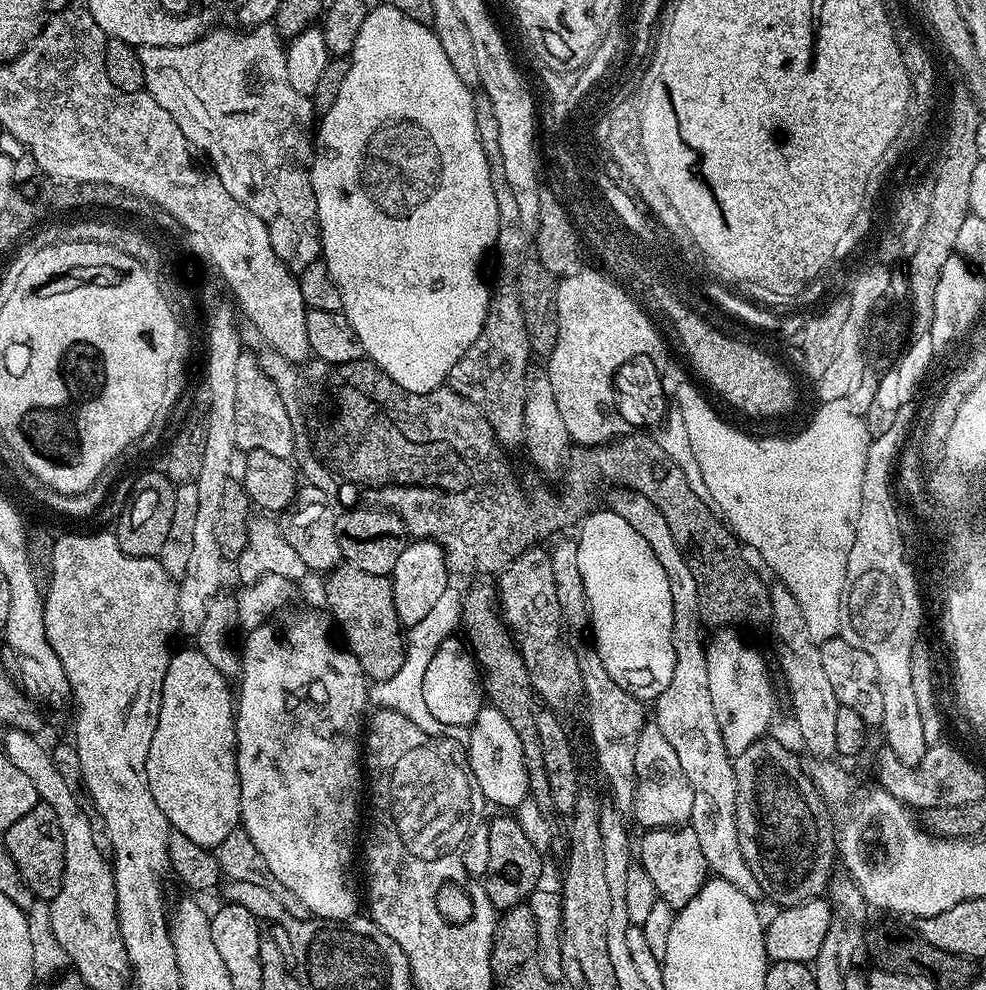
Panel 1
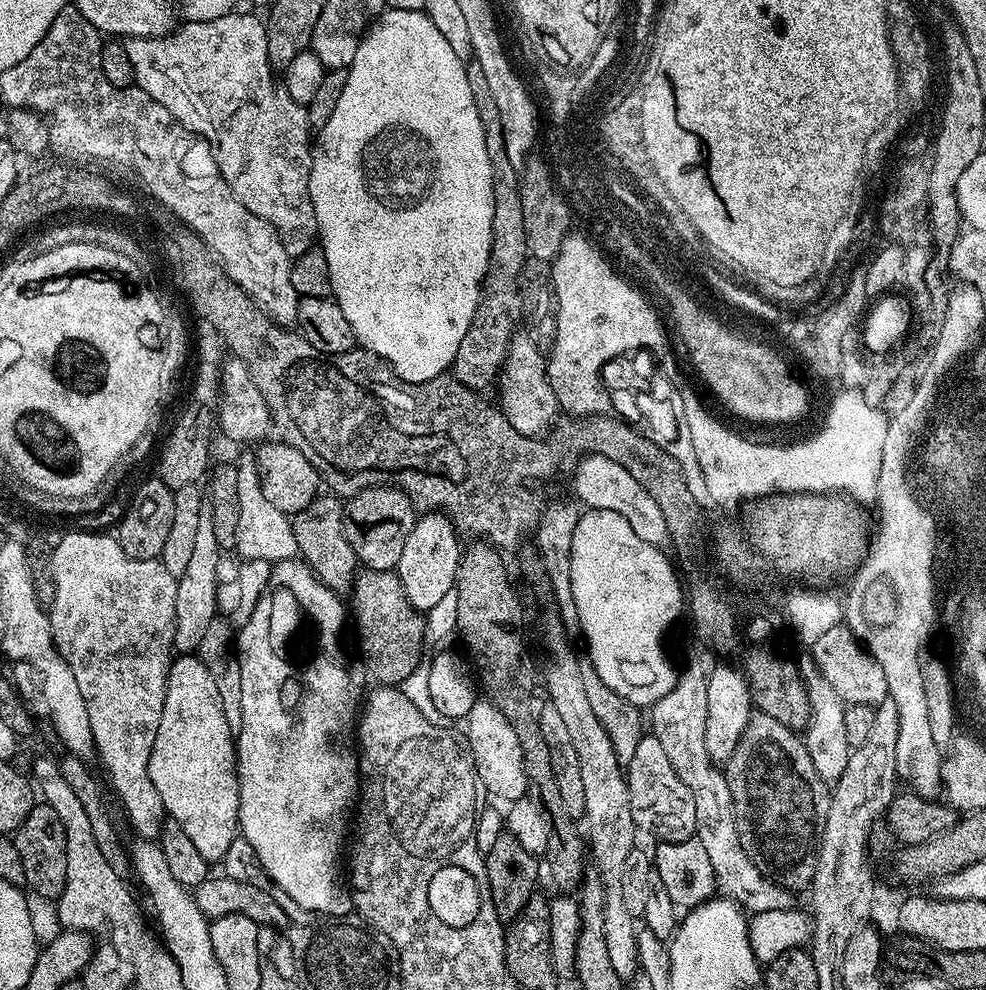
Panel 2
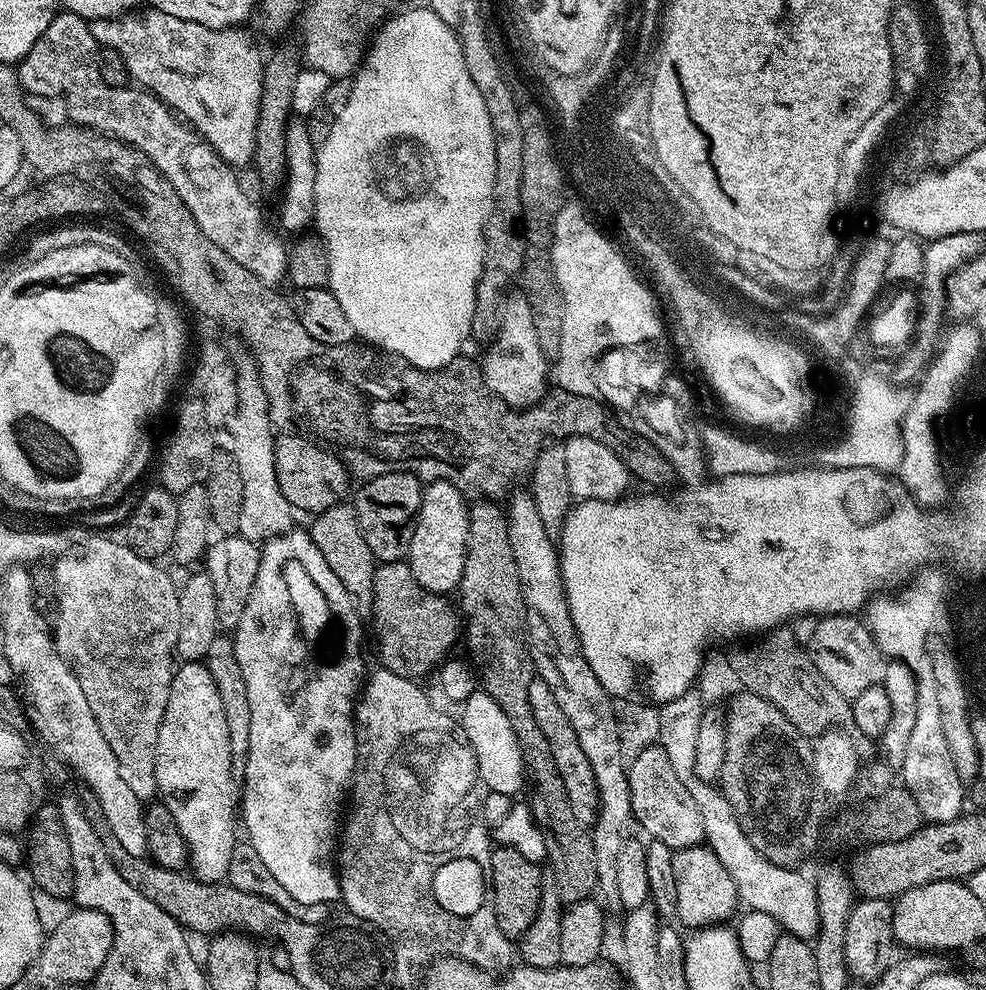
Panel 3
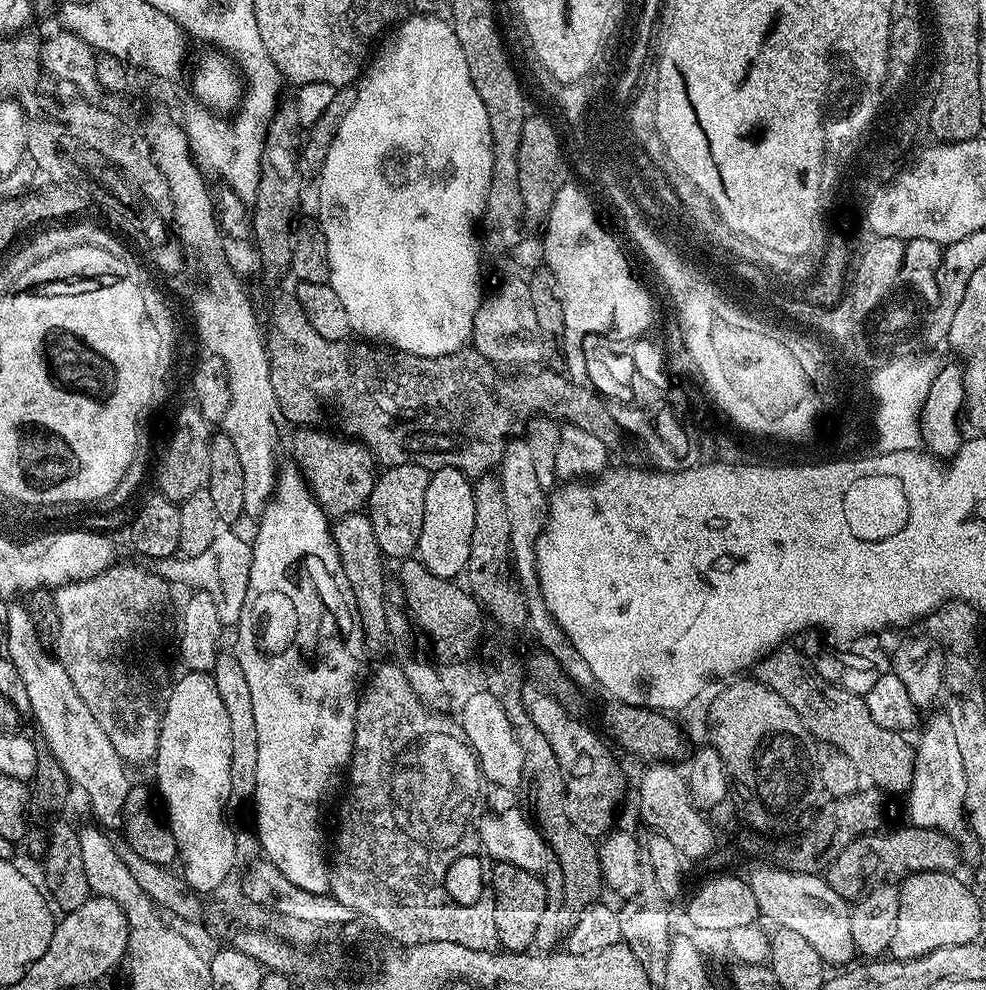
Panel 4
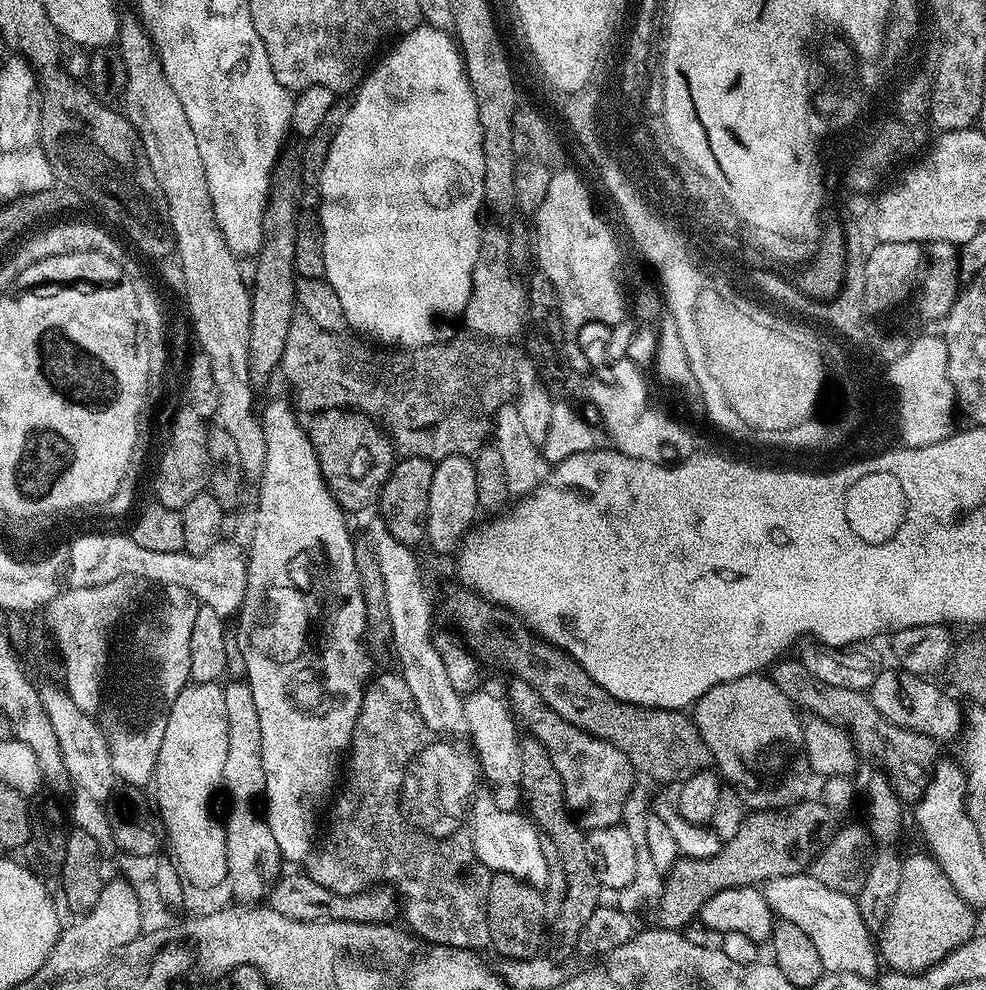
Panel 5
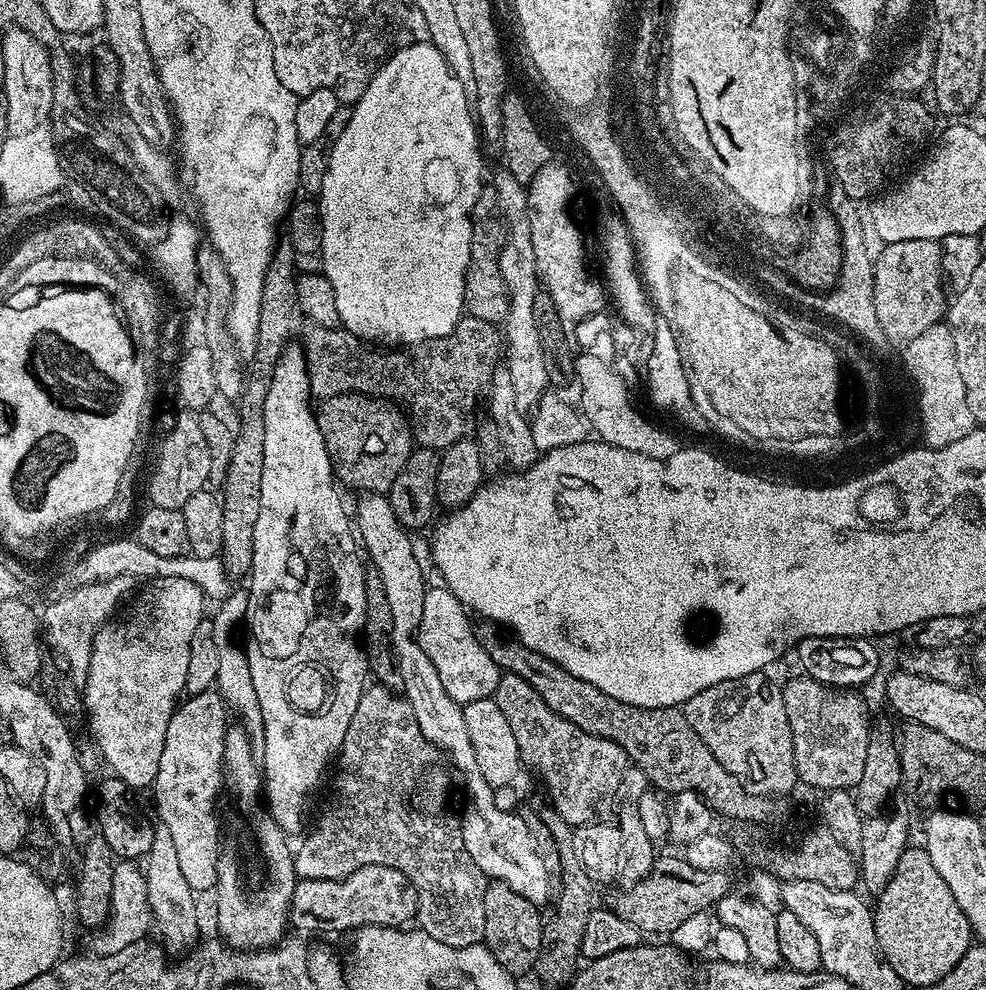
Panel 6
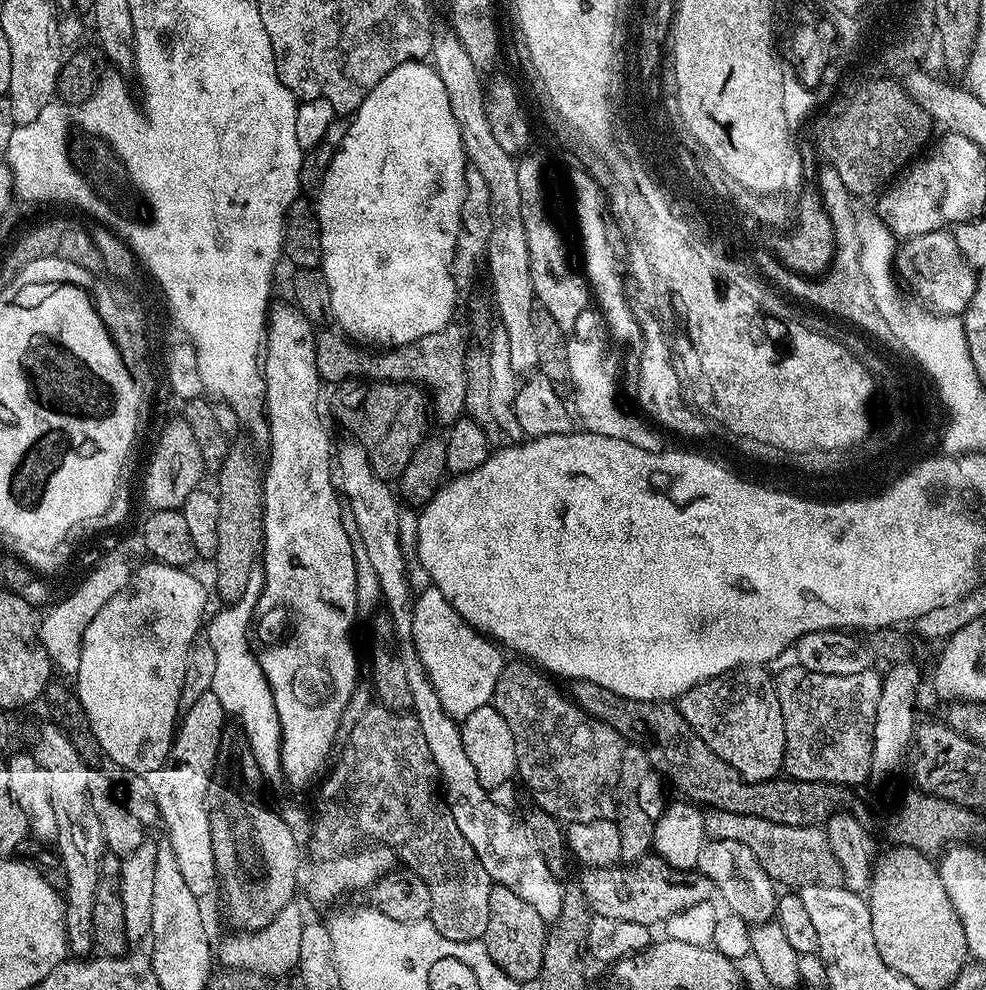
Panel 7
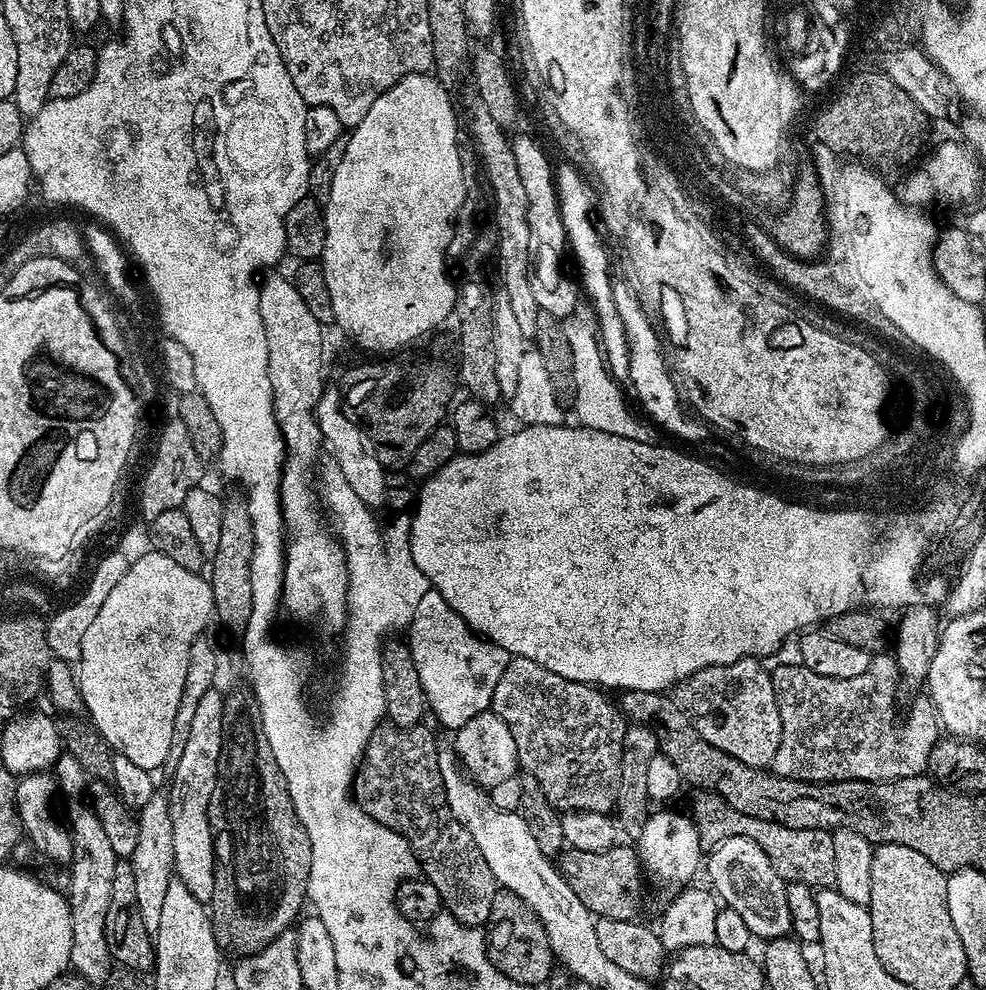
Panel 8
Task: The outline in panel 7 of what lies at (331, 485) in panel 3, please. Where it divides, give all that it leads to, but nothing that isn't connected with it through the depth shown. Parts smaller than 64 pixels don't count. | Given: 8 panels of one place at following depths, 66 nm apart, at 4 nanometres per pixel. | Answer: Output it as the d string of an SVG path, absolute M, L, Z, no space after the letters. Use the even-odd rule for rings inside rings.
M381 380L365 383L365 388L356 388L344 396L344 404L336 404L332 412L349 428L351 439L368 451L372 469L382 479L389 482L399 481L402 470L406 470L406 462L410 462L410 454L424 440L430 424L430 397L421 385L405 384L402 380Z

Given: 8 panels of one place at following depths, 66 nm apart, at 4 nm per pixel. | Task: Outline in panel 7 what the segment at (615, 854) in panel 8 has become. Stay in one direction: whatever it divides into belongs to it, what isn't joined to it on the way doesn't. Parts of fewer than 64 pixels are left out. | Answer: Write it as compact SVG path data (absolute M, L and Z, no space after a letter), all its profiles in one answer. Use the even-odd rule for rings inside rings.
M647 854L632 863L610 868L585 867L578 883L589 909L602 918L619 918L621 922L663 925L674 914L713 899L712 880L699 870L681 870L670 866L660 856Z

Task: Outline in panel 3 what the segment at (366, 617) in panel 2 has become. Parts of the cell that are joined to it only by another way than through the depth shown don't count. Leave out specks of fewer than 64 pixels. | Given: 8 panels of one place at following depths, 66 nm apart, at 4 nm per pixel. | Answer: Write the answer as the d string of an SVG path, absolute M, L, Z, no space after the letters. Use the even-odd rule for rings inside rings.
M404 560L381 563L372 587L372 632L376 635L379 667L407 680L419 681L449 655L458 640L458 616L448 609L443 595L428 592L418 582Z

